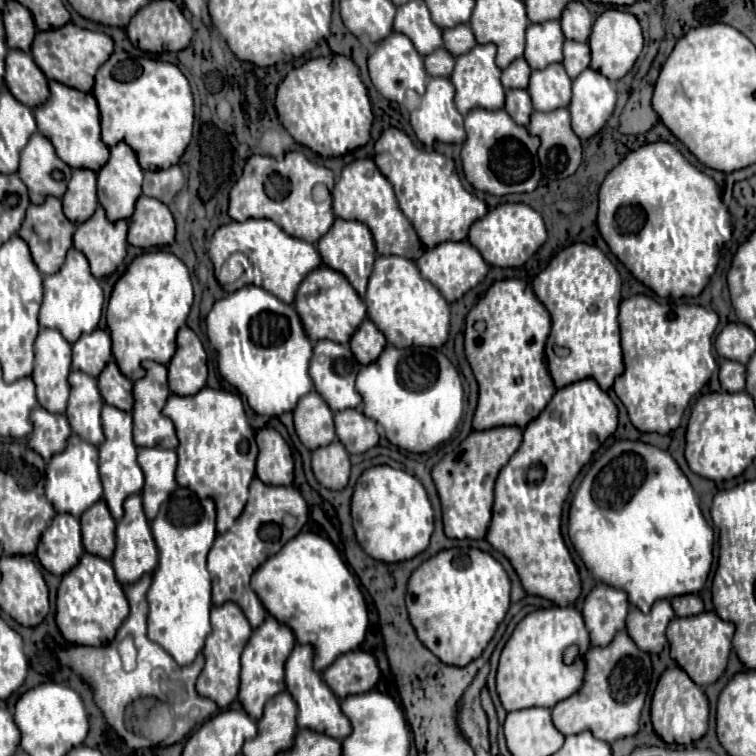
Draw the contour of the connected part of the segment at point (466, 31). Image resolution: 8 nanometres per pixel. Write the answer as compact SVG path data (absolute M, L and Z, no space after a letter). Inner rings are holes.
M460 24L456 28L446 28L446 30L442 30L442 36L444 36L444 48L452 56L460 56L476 46L476 38L472 36L472 28L468 28L468 24Z

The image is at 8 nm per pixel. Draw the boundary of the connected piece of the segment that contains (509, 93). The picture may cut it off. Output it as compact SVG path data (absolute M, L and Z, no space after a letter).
M506 90L506 106L504 110L512 116L512 120L520 126L528 126L532 114L532 100L526 90Z

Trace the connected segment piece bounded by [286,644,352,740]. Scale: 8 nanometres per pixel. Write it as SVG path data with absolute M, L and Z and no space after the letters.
M296 644L290 658L286 660L286 688L298 704L298 728L310 728L316 732L324 732L336 740L344 740L352 734L352 724L342 714L340 702L336 700L334 692L328 688L328 684L324 684L322 676L314 670L312 652L314 648L308 648L308 644Z

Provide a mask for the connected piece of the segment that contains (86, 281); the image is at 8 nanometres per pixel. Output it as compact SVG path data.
M76 248L68 250L64 266L50 276L44 276L44 300L40 308L40 326L56 328L60 334L74 344L82 334L92 332L102 316L104 306L104 292L100 282L92 276L88 268L88 260Z

